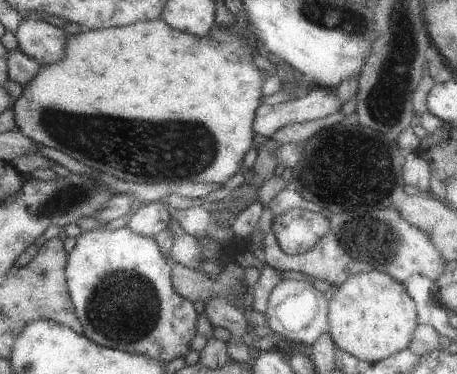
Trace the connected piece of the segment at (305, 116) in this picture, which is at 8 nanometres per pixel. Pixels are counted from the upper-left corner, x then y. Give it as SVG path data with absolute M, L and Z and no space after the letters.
M312 85L304 96L275 105L261 104L255 110L252 123L253 134L270 138L275 130L294 123L308 122L322 118L336 111L342 103L335 95L335 89Z

